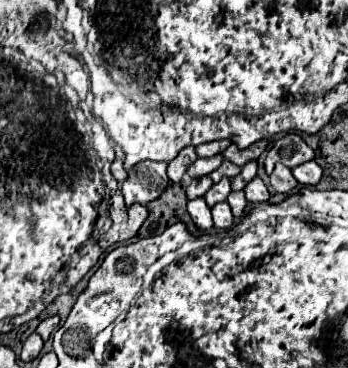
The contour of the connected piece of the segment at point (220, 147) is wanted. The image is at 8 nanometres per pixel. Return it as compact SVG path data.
M222 140L222 142L204 142L202 146L196 146L196 154L208 158L208 156L214 156L218 152L224 152L228 146L230 146L228 140Z

